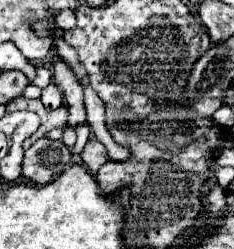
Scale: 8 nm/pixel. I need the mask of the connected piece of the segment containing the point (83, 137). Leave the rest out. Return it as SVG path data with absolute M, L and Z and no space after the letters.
M85 122L85 124L75 126L75 132L77 132L77 142L75 142L75 146L71 148L71 152L73 152L73 154L81 154L85 142L87 142L89 136L91 136L91 128L89 128L89 124Z

